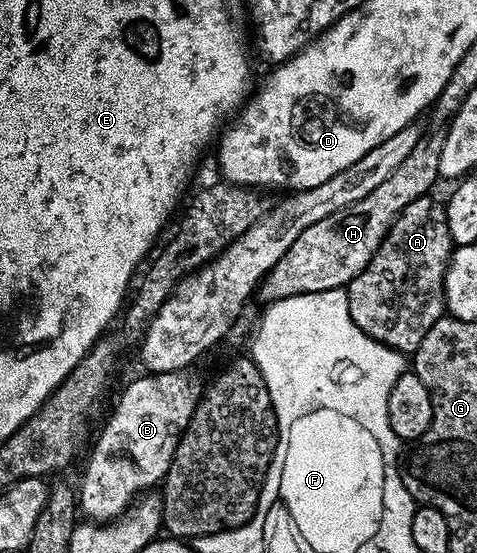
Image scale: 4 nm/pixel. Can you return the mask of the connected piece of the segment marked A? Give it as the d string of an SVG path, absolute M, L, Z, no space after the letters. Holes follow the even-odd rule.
M431 194L419 195L402 209L366 269L346 288L354 325L405 357L411 356L422 345L422 337L441 322L442 295L438 288L454 250L445 204L432 198ZM368 289L374 295L368 295Z

